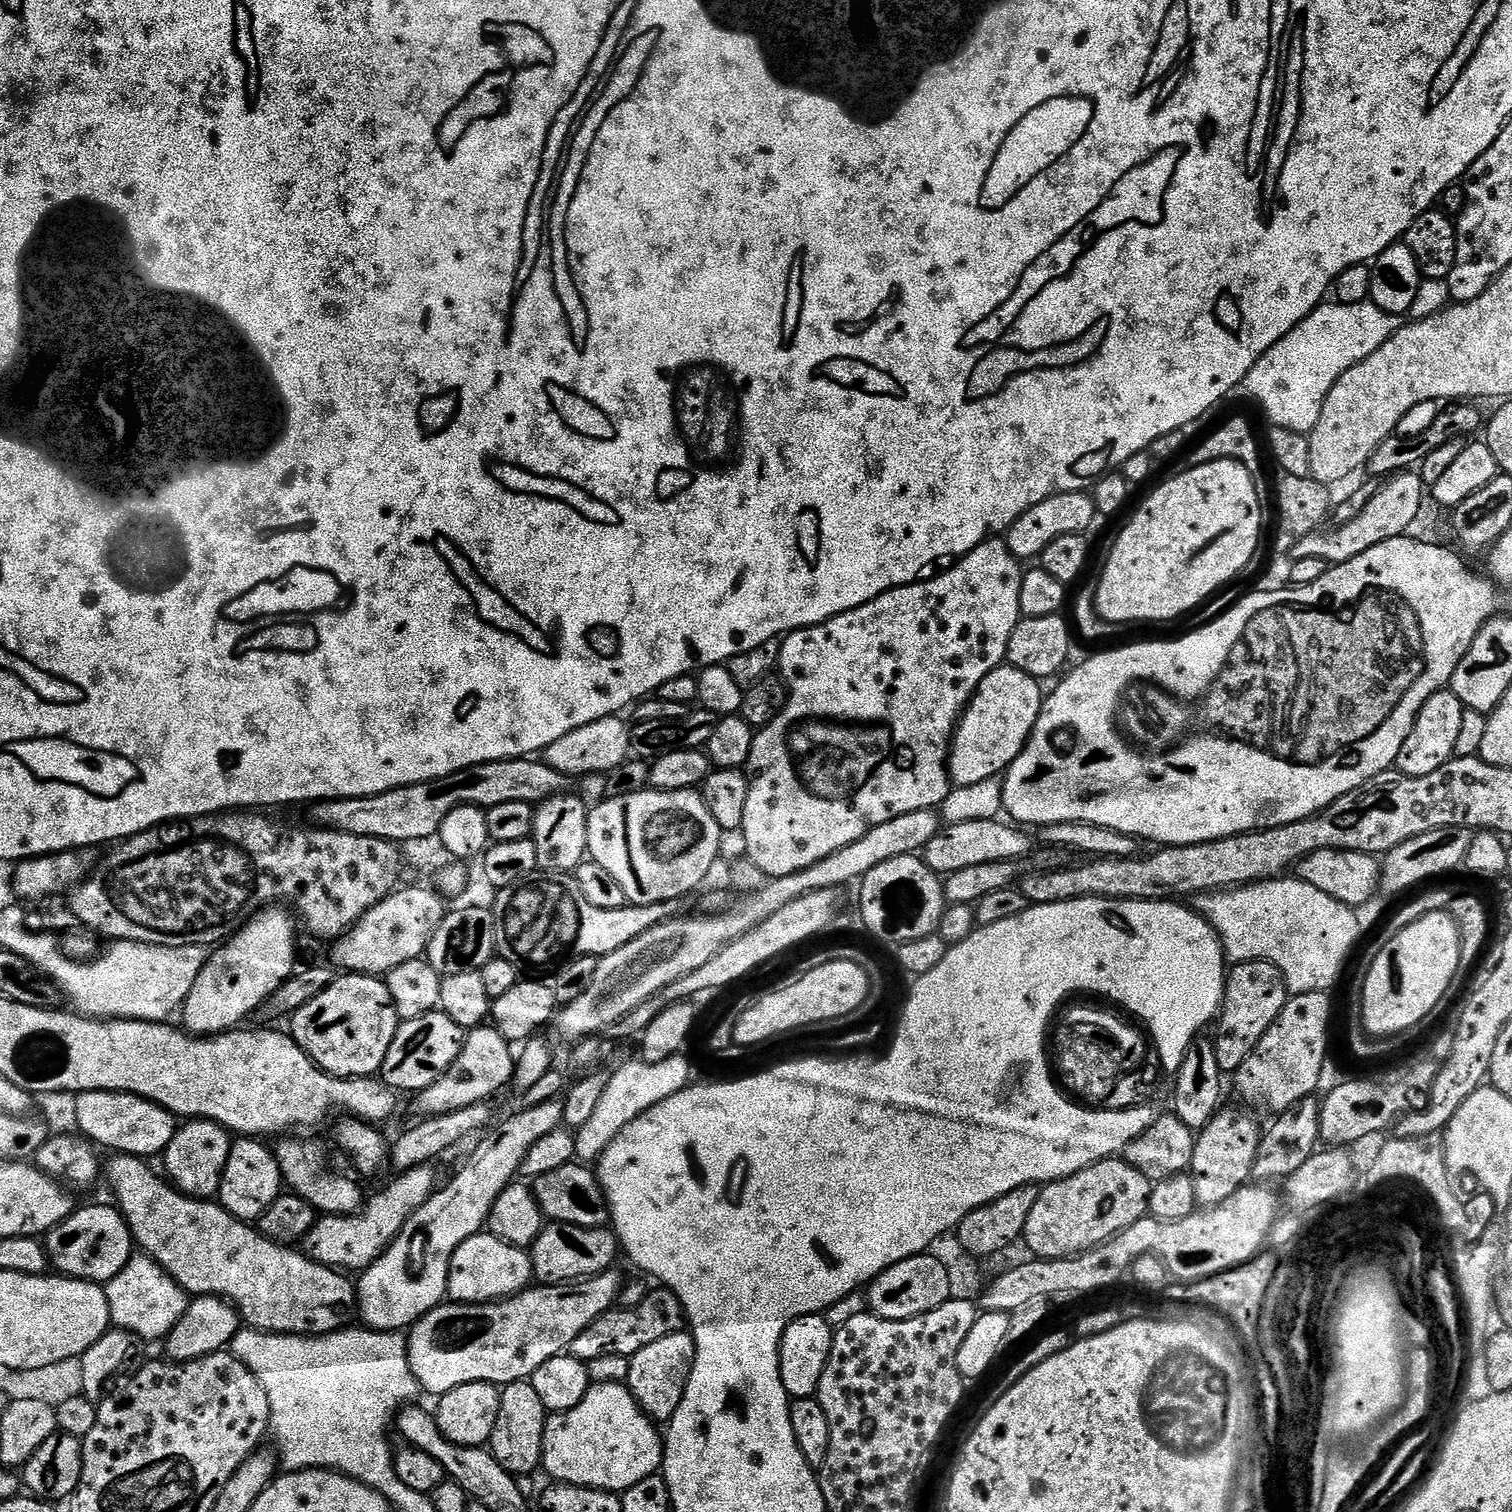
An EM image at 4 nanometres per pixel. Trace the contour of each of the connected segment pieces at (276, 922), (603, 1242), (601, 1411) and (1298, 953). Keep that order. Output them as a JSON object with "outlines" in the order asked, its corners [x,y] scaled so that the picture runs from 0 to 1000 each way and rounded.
{"outlines":[[[[178,599],[169,604],[155,619],[146,624],[122,663],[121,679],[131,685],[144,685],[161,678],[159,677],[164,675],[169,667],[179,661],[194,645],[196,611],[197,614],[196,606],[190,600]]],[[[360,809],[351,826],[352,843],[358,850],[378,849],[403,841],[409,831],[407,814],[401,812],[386,812],[379,810]]],[[[415,915],[392,915],[382,930],[363,936],[360,946],[359,973],[362,973],[366,979],[372,981],[412,988],[417,983],[425,980],[425,978],[430,978],[437,973],[439,954],[437,945],[436,947],[434,944],[436,944],[422,930]]],[[[859,581],[852,581],[832,582],[829,585],[794,591],[790,593],[790,601],[807,619],[807,625],[810,626],[810,633],[813,636],[819,638],[825,635],[840,636],[849,644],[853,658],[880,655],[894,626],[899,622],[897,601],[880,594],[880,591],[874,591],[874,589],[866,586],[866,583]]]]}

